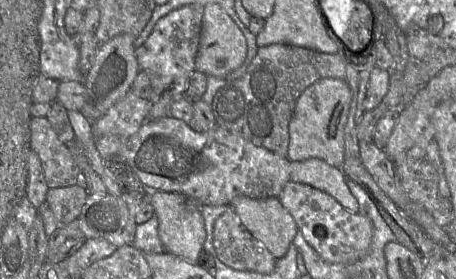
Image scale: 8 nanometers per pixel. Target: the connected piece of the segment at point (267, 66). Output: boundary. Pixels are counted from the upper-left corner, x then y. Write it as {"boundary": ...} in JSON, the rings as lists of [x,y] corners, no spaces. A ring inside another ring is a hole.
{"boundary":[[[270,44],[258,47],[255,57],[247,66],[244,74],[237,79],[226,80],[224,85],[215,93],[210,108],[216,123],[255,146],[286,157],[289,145],[289,122],[301,93],[320,79],[346,80],[346,51],[344,48],[342,50],[343,52],[336,54],[326,54],[288,44]]]}

